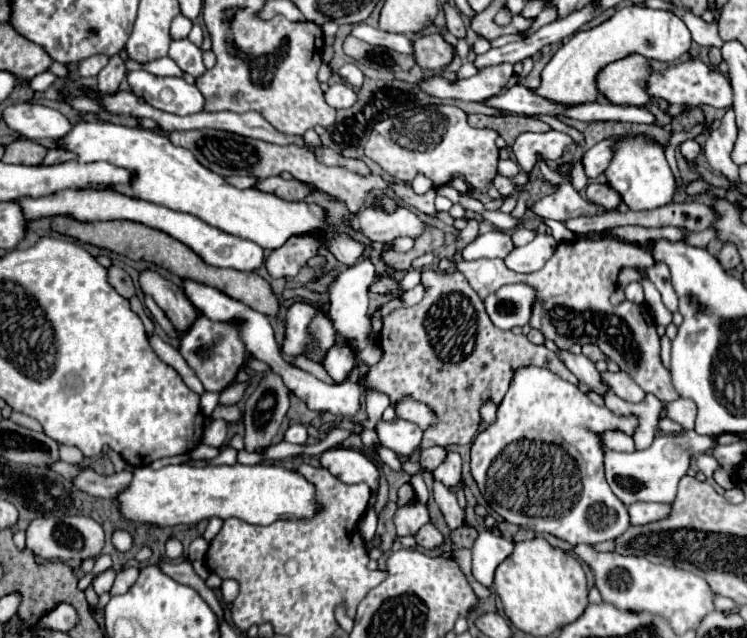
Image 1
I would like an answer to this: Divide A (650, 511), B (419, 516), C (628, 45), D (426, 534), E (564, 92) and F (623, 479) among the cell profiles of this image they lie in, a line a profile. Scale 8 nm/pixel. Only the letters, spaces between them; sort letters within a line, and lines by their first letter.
A
B
C E
D
F

